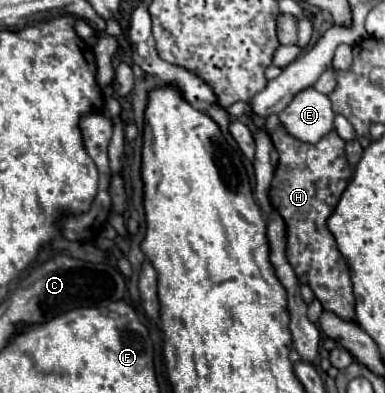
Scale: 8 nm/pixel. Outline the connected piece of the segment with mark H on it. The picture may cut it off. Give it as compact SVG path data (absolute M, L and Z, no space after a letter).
M269 116L265 128L279 152L279 166L271 182L271 204L287 224L287 258L297 272L297 278L311 286L323 308L349 320L355 304L351 274L333 234L327 228L327 218L333 214L353 174L345 160L345 142L335 134L335 130L317 144L299 142L279 126L277 116Z

